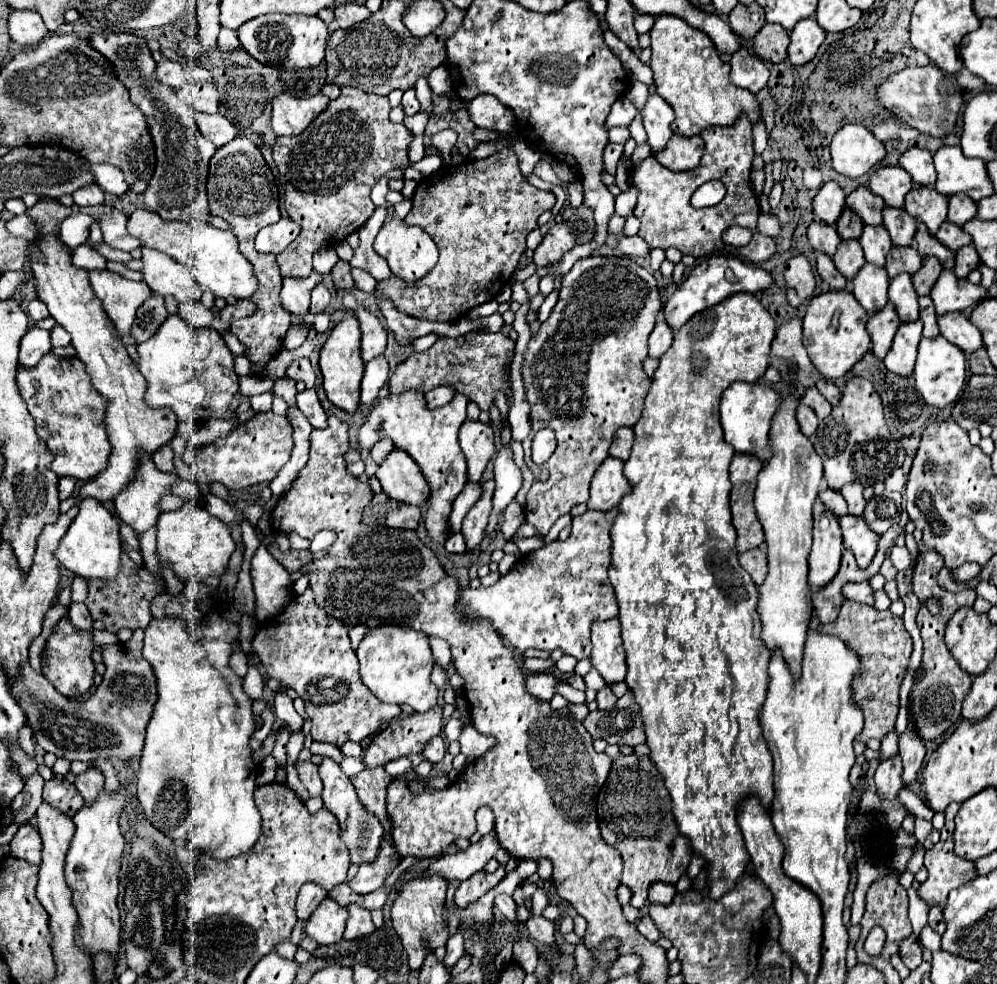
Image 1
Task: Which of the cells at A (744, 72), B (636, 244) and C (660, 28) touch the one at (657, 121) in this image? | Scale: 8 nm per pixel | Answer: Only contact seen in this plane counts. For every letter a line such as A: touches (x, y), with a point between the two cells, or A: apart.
A: apart
B: apart
C: touches (672, 110)

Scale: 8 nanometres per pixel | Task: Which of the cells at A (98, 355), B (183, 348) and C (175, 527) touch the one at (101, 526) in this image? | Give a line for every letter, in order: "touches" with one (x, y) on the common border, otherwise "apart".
A: touches (94, 498)
B: apart
C: apart

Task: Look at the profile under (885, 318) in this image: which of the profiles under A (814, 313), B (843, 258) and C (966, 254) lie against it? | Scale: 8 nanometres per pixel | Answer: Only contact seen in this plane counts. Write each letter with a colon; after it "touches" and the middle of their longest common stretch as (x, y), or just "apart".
A: touches (868, 332)
B: apart
C: apart

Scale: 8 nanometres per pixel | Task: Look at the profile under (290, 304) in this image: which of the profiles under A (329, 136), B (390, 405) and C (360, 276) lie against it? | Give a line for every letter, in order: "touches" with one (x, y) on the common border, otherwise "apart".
A: touches (299, 276)
B: apart
C: apart

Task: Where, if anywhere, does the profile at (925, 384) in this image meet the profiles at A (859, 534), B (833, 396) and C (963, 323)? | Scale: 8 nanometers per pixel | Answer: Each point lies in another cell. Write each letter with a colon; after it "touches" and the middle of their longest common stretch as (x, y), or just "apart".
A: apart
B: apart
C: touches (953, 344)

